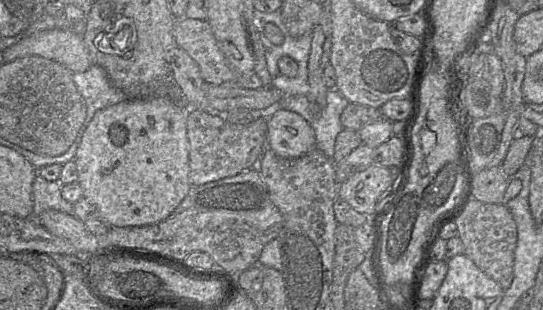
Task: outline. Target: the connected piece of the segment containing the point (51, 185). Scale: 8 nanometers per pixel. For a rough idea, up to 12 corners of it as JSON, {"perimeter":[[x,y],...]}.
{"perimeter":[[37,174],[31,219],[48,210],[73,215],[74,204],[61,195],[59,181]]}

